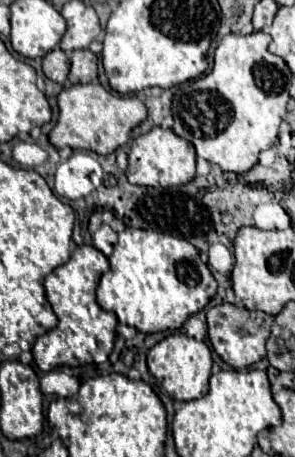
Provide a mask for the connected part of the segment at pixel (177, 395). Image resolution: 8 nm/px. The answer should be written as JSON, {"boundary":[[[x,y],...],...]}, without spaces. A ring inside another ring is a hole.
{"boundary":[[[169,335],[163,341],[159,341],[155,347],[147,353],[147,367],[151,375],[163,385],[167,395],[175,401],[193,401],[201,399],[209,391],[209,375],[211,375],[211,351],[205,345],[205,341],[189,339],[187,335]]]}

